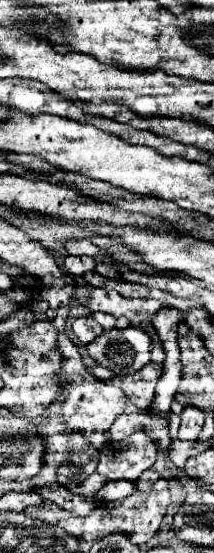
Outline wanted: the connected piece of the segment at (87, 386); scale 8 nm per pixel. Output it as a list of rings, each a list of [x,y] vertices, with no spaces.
[[[57,310],[57,316],[52,320],[58,327],[58,343],[61,354],[64,360],[63,363],[63,377],[67,377],[67,383],[61,387],[61,391],[67,395],[67,401],[65,401],[65,407],[63,407],[63,419],[67,421],[69,427],[73,429],[81,429],[83,437],[89,437],[89,441],[101,449],[105,443],[107,443],[107,429],[111,427],[111,423],[125,413],[127,409],[127,395],[123,389],[111,385],[111,383],[103,383],[103,381],[97,381],[91,373],[85,371],[85,365],[77,353],[77,346],[72,343],[67,337],[65,337],[65,324],[67,315],[62,311]]]

